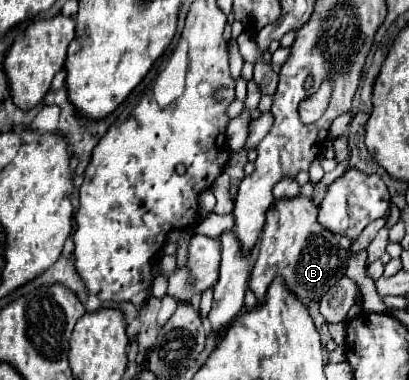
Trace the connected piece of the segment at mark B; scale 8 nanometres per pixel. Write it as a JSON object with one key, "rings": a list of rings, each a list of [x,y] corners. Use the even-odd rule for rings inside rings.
{"rings":[[[297,195],[293,199],[277,199],[273,203],[271,211],[267,213],[267,223],[265,223],[265,229],[263,229],[261,241],[259,241],[259,255],[257,255],[257,261],[253,265],[251,279],[249,279],[249,289],[255,293],[257,301],[263,303],[271,281],[275,277],[283,277],[287,289],[293,295],[297,295],[305,303],[309,303],[309,301],[317,303],[333,285],[339,283],[339,279],[345,277],[347,255],[349,253],[339,247],[339,235],[335,237],[329,229],[325,229],[323,225],[317,223],[317,207],[313,205],[311,199],[301,197],[301,195]]]}

